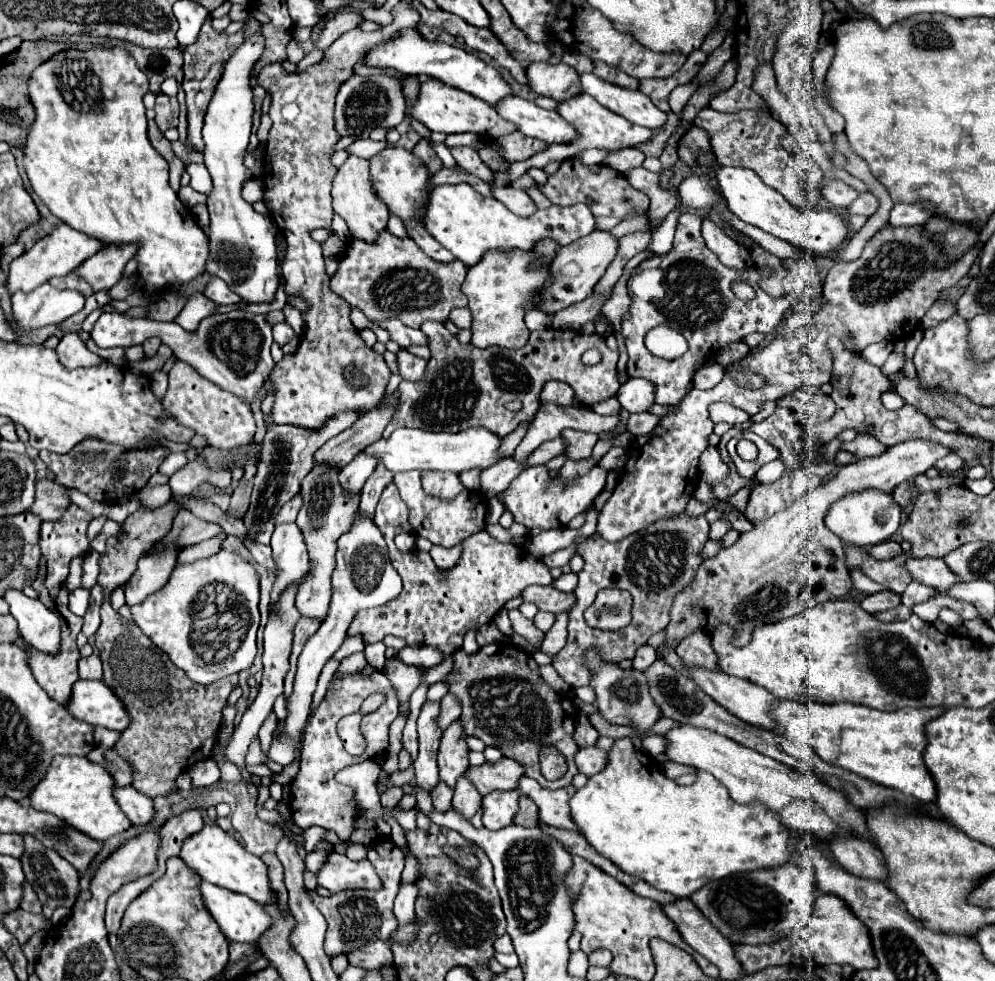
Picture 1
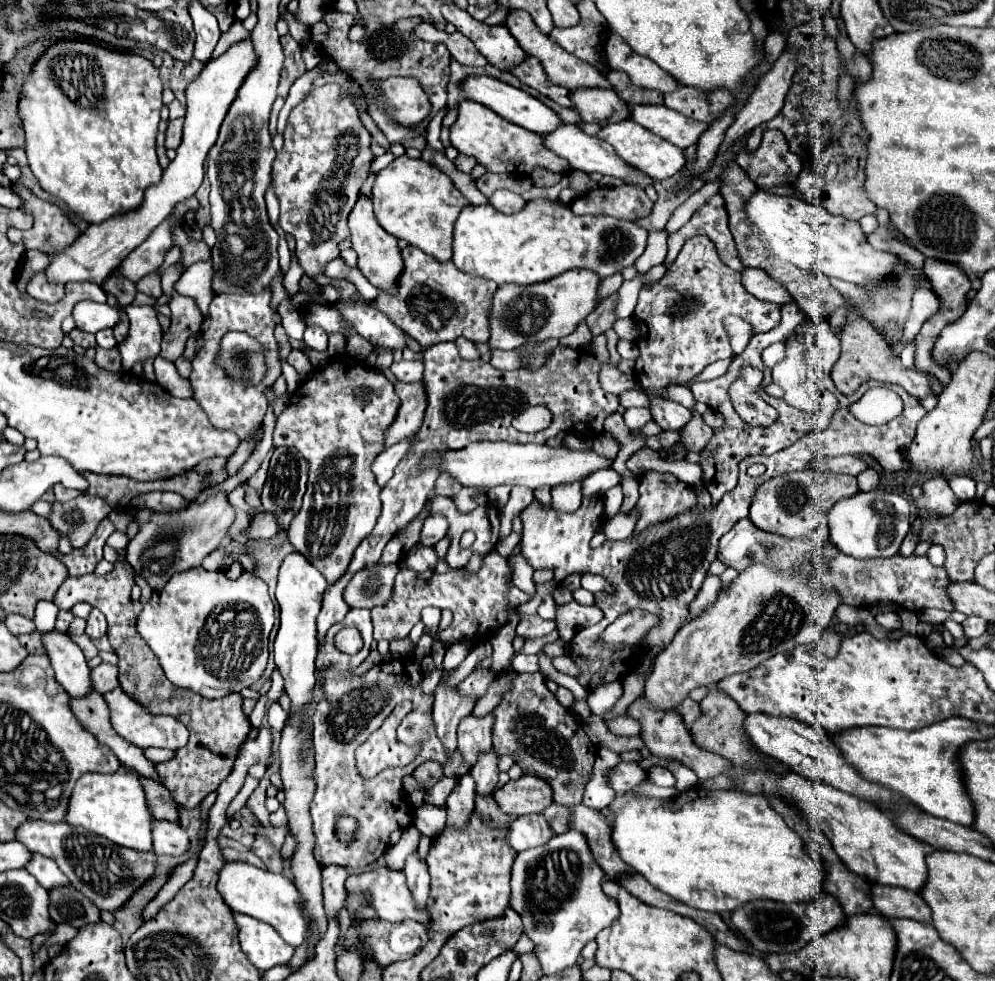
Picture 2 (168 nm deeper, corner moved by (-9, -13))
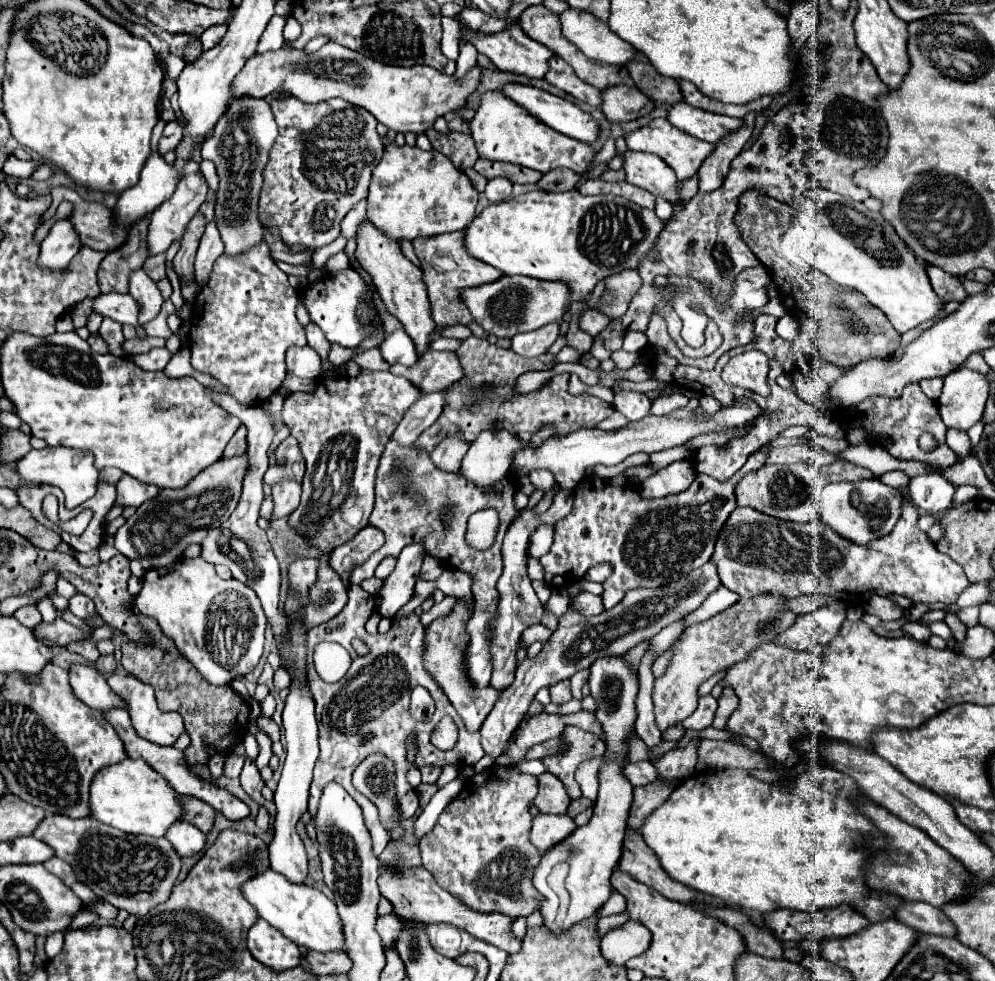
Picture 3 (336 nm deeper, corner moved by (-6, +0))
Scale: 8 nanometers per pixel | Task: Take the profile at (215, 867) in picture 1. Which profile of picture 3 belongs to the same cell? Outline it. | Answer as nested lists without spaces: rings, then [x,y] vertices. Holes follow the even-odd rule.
[[[267,868],[261,874],[245,880],[241,884],[241,894],[259,912],[263,920],[275,926],[281,934],[285,934],[297,946],[307,946],[307,950],[317,950],[317,952],[343,950],[341,920],[337,916],[337,906],[319,890],[307,884],[293,884],[281,872]]]

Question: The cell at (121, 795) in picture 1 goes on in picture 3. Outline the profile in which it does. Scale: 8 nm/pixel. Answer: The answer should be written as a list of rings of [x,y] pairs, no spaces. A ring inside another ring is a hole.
[[[175,822],[165,832],[165,838],[173,844],[179,856],[193,856],[205,846],[205,834],[199,828],[193,828],[189,822]]]

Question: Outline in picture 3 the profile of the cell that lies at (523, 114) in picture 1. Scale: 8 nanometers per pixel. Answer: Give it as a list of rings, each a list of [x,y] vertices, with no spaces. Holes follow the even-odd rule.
[[[625,150],[621,158],[625,180],[629,184],[641,186],[651,194],[665,198],[667,202],[677,200],[677,178],[673,176],[673,170],[659,156]]]

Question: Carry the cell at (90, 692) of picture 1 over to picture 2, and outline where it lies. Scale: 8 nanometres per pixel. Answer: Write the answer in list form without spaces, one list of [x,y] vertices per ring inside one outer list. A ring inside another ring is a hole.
[[[116,687],[114,691],[106,693],[106,703],[110,707],[110,717],[112,717],[112,727],[116,729],[116,733],[120,737],[124,737],[126,741],[130,741],[136,747],[164,747],[164,749],[180,749],[188,743],[188,729],[176,721],[170,715],[154,715],[148,709],[144,709],[138,701],[134,701],[132,697],[128,697],[120,687]]]

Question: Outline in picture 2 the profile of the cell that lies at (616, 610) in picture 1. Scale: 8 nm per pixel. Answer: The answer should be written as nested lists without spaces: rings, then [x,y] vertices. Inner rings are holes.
[[[572,601],[572,603],[560,605],[556,609],[556,625],[558,625],[562,641],[566,641],[566,643],[570,643],[578,631],[582,631],[590,625],[596,625],[600,619],[602,619],[602,611],[596,605],[584,607],[584,605],[578,605],[576,601]]]

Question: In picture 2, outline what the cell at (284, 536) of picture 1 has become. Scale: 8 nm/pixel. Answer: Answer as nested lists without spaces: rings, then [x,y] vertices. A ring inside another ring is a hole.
[[[290,553],[284,559],[276,587],[276,599],[280,605],[280,629],[274,641],[274,661],[276,669],[284,677],[284,691],[290,697],[288,717],[302,717],[312,701],[312,689],[316,683],[314,659],[318,651],[316,617],[320,613],[326,585],[328,583],[324,581],[324,575],[316,567],[312,567],[300,553]]]

